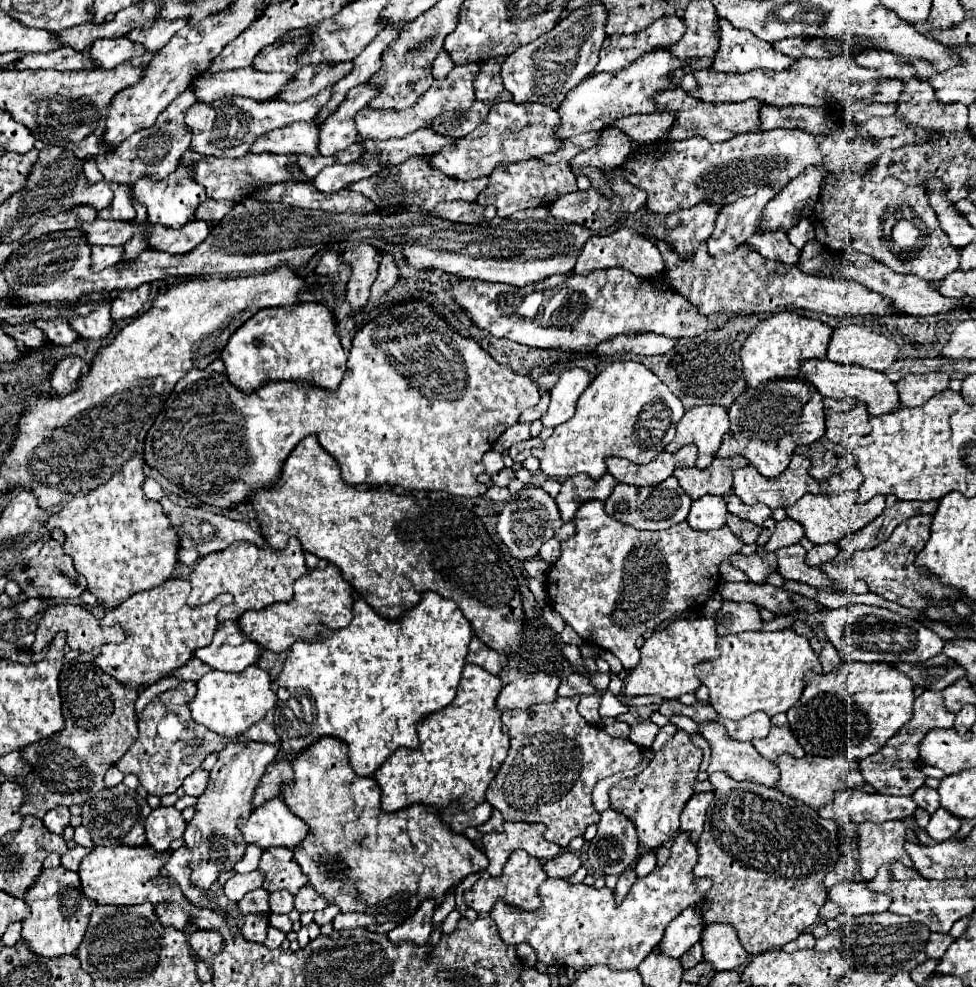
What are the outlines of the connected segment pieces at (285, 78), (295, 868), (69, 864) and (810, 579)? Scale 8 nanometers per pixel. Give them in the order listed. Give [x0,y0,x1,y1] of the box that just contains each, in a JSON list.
[[191,67,293,103],[259,849,307,895],[61,845,91,871],[777,543,831,589]]

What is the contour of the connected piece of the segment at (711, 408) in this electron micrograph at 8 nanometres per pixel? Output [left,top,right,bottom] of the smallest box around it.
[665,405,729,469]

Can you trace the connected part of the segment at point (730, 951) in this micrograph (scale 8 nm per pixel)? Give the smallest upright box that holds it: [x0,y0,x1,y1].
[701,923,749,971]

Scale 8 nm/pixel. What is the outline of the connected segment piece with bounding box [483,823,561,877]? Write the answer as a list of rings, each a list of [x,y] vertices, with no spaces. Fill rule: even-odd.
[[[505,823],[503,833],[487,833],[483,835],[483,851],[489,857],[487,873],[497,877],[503,871],[507,857],[515,849],[525,849],[529,855],[537,859],[553,859],[561,853],[559,845],[545,841],[543,837],[545,825],[537,823]]]

